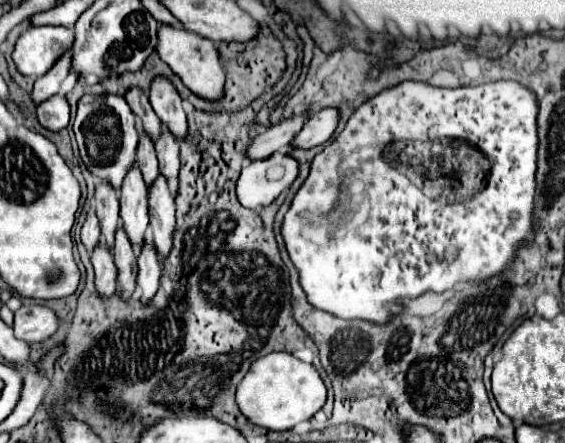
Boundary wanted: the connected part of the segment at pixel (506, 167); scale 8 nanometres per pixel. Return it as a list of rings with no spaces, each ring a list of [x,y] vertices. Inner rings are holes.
[[[505,80],[437,90],[425,90],[425,86],[429,84],[399,82],[365,100],[349,116],[343,132],[313,158],[309,176],[297,190],[283,218],[281,236],[299,272],[299,284],[307,302],[335,318],[385,326],[399,314],[397,308],[401,308],[399,300],[403,298],[413,300],[425,292],[451,292],[457,282],[481,284],[499,278],[515,262],[519,250],[531,242],[537,230],[533,218],[539,150],[539,106],[535,92],[523,84]],[[423,136],[457,140],[407,140]],[[471,144],[485,154],[491,168]],[[343,164],[355,164],[355,180],[359,180],[359,186],[343,184],[347,172]],[[441,198],[449,202],[471,200],[465,204],[439,204]]]

